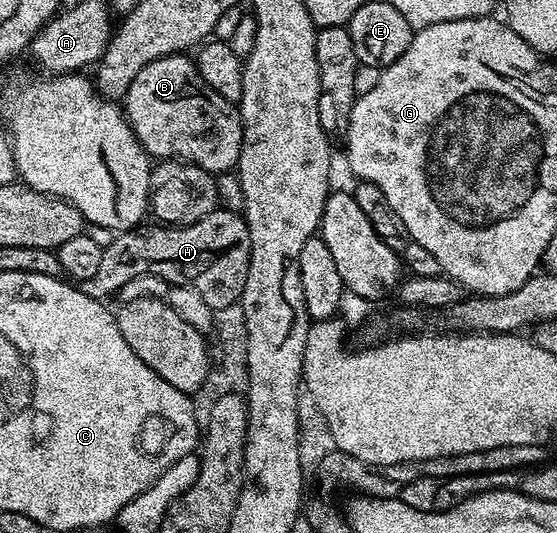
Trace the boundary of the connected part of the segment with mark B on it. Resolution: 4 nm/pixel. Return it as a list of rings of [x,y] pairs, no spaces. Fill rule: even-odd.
[[[190,55],[166,56],[157,62],[149,62],[149,66],[145,66],[141,74],[133,78],[121,107],[148,157],[160,161],[172,158],[186,160],[188,164],[201,166],[201,170],[212,174],[230,173],[239,163],[243,145],[243,117],[232,101],[221,98],[221,94],[217,94],[217,90],[213,90],[213,86],[201,78]]]

